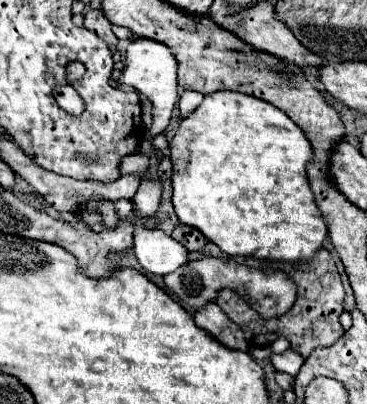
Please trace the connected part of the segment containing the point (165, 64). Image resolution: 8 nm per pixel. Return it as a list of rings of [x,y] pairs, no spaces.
[[[131,37],[131,43],[125,51],[125,69],[123,69],[119,83],[135,87],[145,99],[151,101],[153,125],[149,129],[147,139],[163,133],[171,119],[171,111],[177,103],[177,61],[171,55],[171,51],[159,41],[153,41],[147,37]]]

